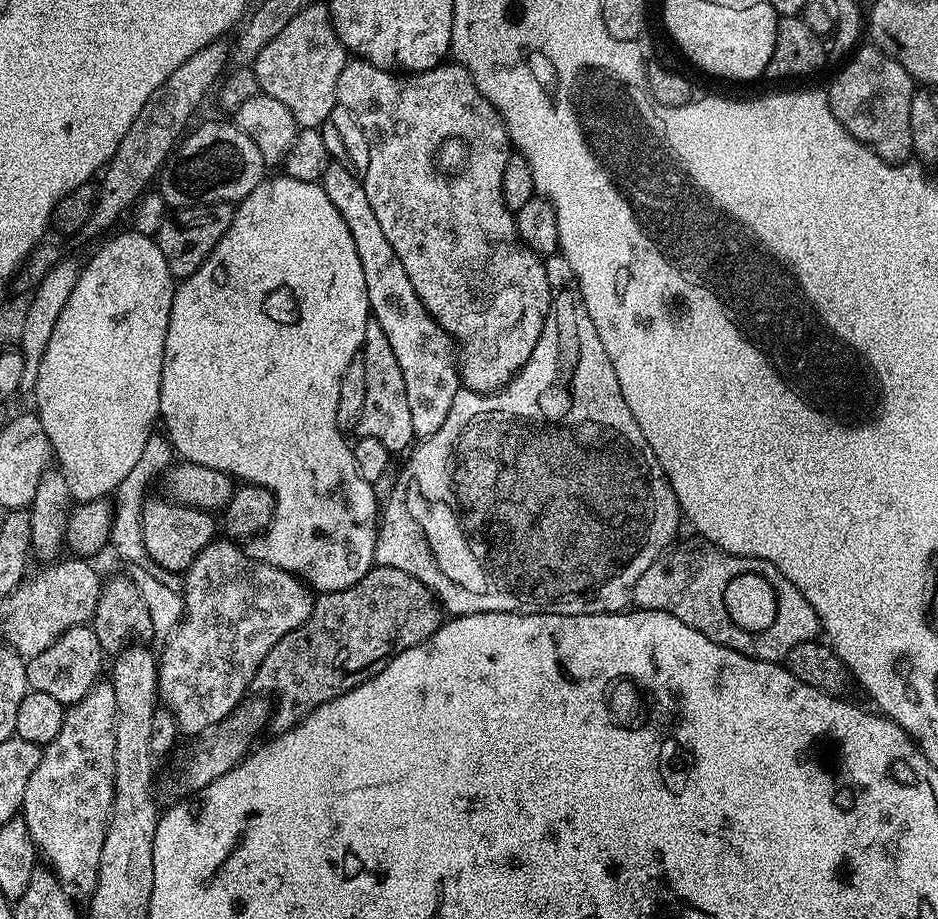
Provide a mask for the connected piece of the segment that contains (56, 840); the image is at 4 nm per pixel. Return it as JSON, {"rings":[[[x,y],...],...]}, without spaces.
{"rings":[[[98,682],[92,689],[86,694],[86,698],[82,698],[82,702],[71,705],[64,713],[64,721],[62,722],[62,730],[58,730],[58,738],[54,738],[54,742],[43,745],[40,761],[38,762],[38,770],[34,770],[34,774],[30,774],[30,782],[26,782],[26,794],[24,795],[24,807],[22,809],[22,819],[26,822],[26,826],[30,830],[30,838],[35,842],[38,849],[39,855],[44,856],[48,861],[46,861],[47,867],[51,871],[56,873],[58,879],[60,879],[61,884],[64,885],[65,889],[73,890],[72,888],[77,888],[78,891],[84,892],[84,894],[91,893],[92,889],[96,886],[96,879],[98,878],[98,870],[100,869],[100,859],[102,858],[102,842],[106,842],[106,830],[108,829],[108,820],[112,817],[112,803],[114,802],[114,742],[116,741],[116,707],[114,706],[114,686],[111,682]]]}

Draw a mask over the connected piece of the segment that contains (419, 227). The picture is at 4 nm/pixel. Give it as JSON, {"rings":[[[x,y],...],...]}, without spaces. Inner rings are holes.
{"rings":[[[359,58],[349,59],[344,65],[342,74],[338,74],[336,102],[353,115],[355,122],[361,127],[362,134],[366,136],[370,148],[370,164],[362,176],[366,199],[370,201],[370,206],[378,217],[378,223],[386,233],[390,246],[394,246],[394,254],[398,254],[402,267],[406,269],[410,286],[414,286],[414,294],[422,298],[428,313],[452,335],[453,341],[458,345],[458,352],[462,357],[459,366],[463,387],[472,388],[475,392],[500,391],[527,365],[524,363],[531,358],[532,351],[539,346],[544,323],[547,320],[549,323],[552,310],[550,282],[546,278],[544,260],[520,241],[515,215],[506,206],[502,194],[502,174],[506,174],[506,162],[514,152],[503,118],[500,117],[495,106],[478,90],[478,86],[474,86],[472,75],[455,62],[445,62],[425,72],[397,74],[387,72],[384,68],[375,68],[374,65]]]}

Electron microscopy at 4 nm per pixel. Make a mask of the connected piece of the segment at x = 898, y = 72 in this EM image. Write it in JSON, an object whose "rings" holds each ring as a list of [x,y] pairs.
{"rings":[[[860,46],[851,53],[848,65],[826,88],[834,118],[851,136],[864,144],[887,164],[903,164],[913,155],[910,138],[910,102],[914,81],[894,58],[875,46]]]}

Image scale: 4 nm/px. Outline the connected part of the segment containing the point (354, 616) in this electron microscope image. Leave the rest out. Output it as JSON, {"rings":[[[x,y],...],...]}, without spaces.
{"rings":[[[373,566],[362,579],[354,582],[354,586],[315,597],[310,618],[306,618],[301,628],[290,630],[286,638],[278,638],[274,650],[262,658],[262,666],[258,666],[256,676],[252,679],[252,688],[274,701],[271,727],[276,727],[276,730],[292,728],[318,706],[354,690],[378,674],[393,658],[402,654],[402,650],[410,650],[410,646],[418,646],[430,638],[430,634],[440,629],[441,623],[440,601],[428,586],[405,570]]]}

